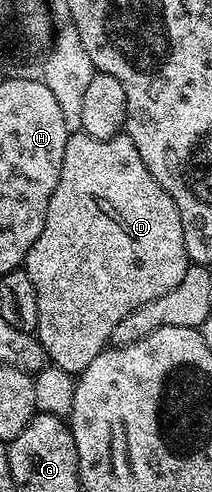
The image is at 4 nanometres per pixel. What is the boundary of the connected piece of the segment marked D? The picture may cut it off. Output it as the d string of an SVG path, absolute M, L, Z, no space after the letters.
M73 132L66 142L66 154L62 154L62 174L58 178L58 186L54 186L54 194L50 194L50 206L46 210L46 222L42 226L42 234L30 246L28 257L24 259L22 265L25 272L30 274L30 282L34 282L34 294L38 294L38 322L34 333L42 347L44 347L45 357L55 367L66 370L73 374L79 374L98 358L98 354L109 347L114 326L130 314L130 310L138 310L145 302L150 302L153 298L159 298L161 294L167 294L174 290L178 282L182 282L182 274L186 274L190 261L186 254L186 242L182 234L182 218L178 214L178 206L174 206L174 198L162 190L162 186L146 170L146 162L142 162L142 154L138 154L138 146L127 134L111 136L108 140L102 138L90 138L90 134L85 132Z

